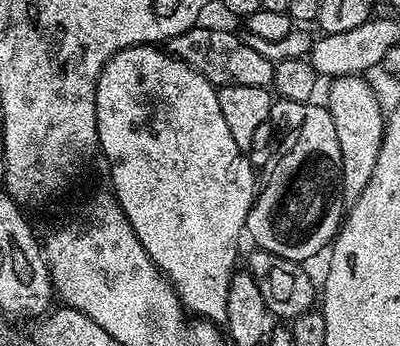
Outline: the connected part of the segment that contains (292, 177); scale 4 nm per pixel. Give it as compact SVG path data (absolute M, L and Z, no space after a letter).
M278 98L275 107L278 112L297 111L293 115L297 124L285 139L285 152L274 161L265 184L256 192L245 231L258 248L306 261L332 244L343 222L339 137L335 137L335 121L331 121L328 106Z

